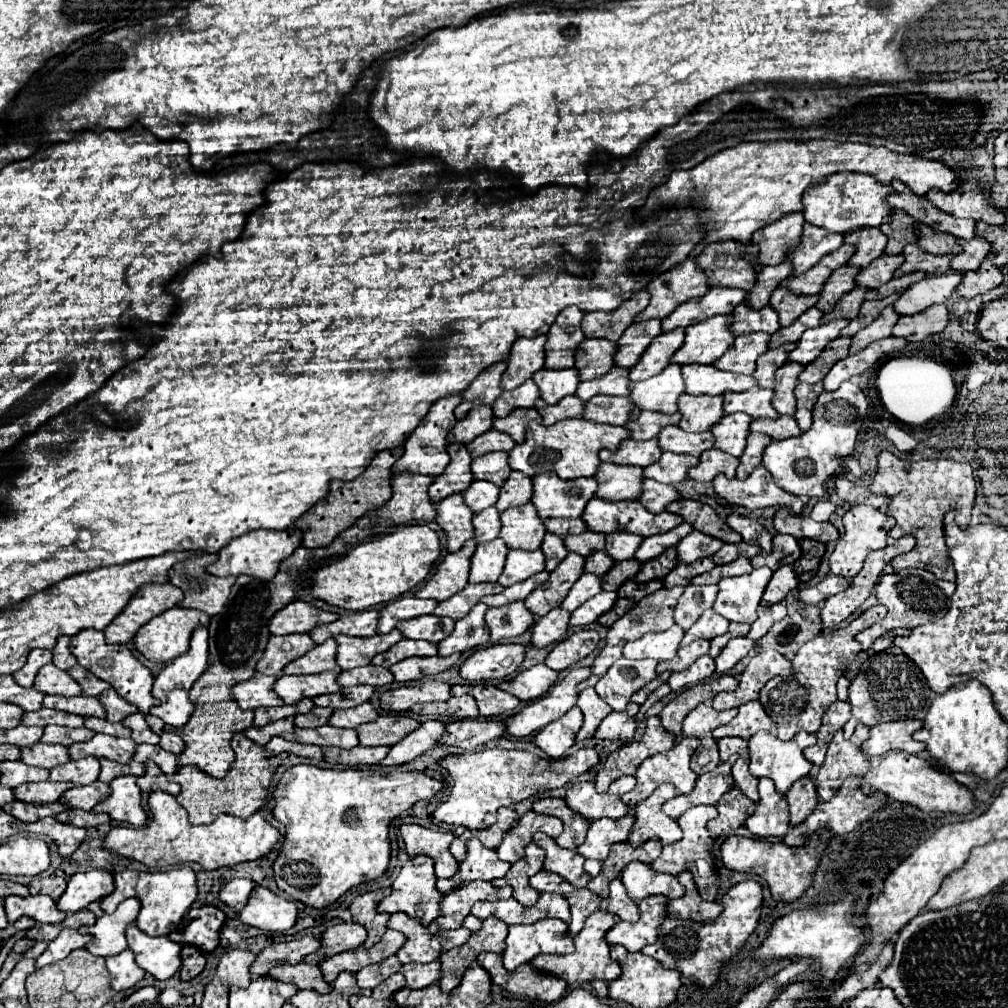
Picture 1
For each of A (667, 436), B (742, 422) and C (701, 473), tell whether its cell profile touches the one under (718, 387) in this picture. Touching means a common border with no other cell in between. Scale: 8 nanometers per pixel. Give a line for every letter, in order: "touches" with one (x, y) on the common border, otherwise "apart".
A: apart
B: apart
C: apart

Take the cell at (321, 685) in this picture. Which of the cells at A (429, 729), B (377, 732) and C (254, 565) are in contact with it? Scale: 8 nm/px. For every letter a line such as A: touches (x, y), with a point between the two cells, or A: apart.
A: apart
B: apart
C: apart

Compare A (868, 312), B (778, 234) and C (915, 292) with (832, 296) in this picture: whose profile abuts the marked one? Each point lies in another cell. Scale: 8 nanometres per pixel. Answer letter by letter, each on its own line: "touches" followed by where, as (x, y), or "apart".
A: apart
B: apart
C: apart

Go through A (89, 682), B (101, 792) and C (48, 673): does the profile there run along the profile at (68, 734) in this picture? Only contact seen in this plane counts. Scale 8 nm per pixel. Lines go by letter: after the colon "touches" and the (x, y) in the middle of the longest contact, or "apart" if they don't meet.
A: apart
B: apart
C: apart

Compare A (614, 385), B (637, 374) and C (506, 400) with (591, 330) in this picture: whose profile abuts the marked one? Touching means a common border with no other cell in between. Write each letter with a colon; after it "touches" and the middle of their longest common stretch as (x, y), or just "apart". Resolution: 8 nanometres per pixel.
A: apart
B: apart
C: apart

